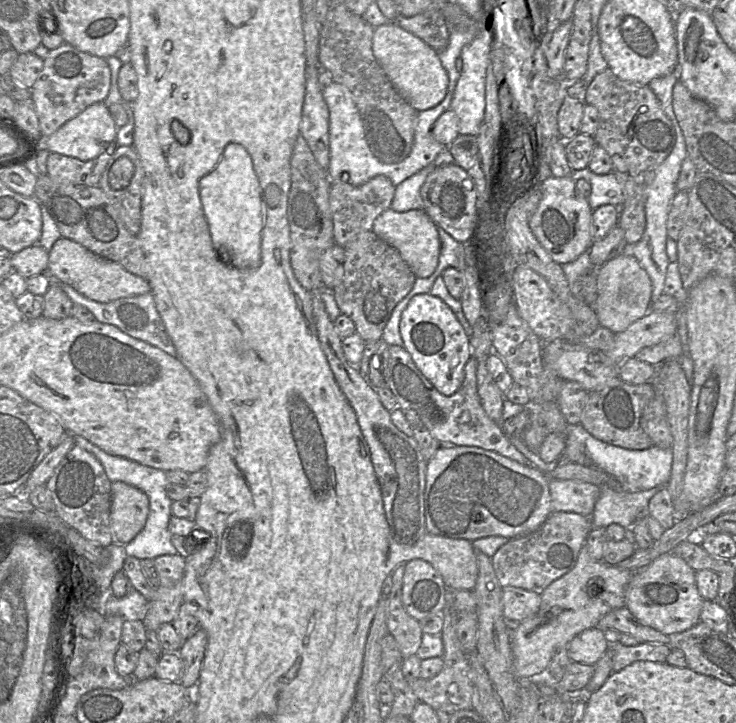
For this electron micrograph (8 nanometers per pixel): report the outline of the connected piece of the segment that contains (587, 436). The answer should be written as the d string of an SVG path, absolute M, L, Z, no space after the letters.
M567 424L567 435L575 437L577 442L584 444L586 455L592 466L615 478L622 490L638 492L663 487L669 481L672 467L671 448L663 449L652 446L644 450L624 449L596 439L581 424Z

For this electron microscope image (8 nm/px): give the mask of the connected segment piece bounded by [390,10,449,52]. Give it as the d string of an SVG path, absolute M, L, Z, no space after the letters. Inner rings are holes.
M428 10L414 16L400 14L390 19L394 24L422 39L436 52L444 50L449 42L449 24L441 10Z

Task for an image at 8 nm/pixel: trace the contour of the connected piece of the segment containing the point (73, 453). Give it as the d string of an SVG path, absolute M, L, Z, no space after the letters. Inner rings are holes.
M74 445L45 485L51 493L57 516L85 539L106 547L115 542L110 527L111 484L97 458Z

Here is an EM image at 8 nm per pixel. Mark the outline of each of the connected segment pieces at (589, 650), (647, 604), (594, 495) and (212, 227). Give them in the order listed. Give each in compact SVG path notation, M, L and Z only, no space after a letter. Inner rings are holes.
M593 627L584 630L569 643L568 655L572 662L596 665L608 649L604 631Z
M672 553L663 554L648 566L635 571L625 592L625 606L645 626L649 626L665 635L684 632L698 622L704 599L700 596L694 571L683 559Z
M553 479L549 491L552 512L573 512L591 517L601 489L591 483Z
M229 143L215 168L200 179L200 198L212 243L229 264L252 269L260 262L265 202L248 151L239 143Z

